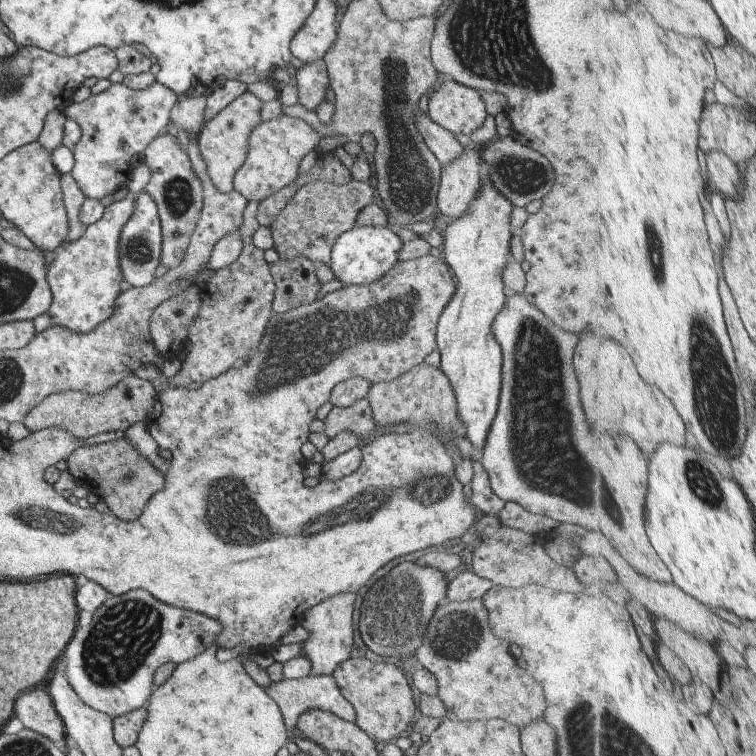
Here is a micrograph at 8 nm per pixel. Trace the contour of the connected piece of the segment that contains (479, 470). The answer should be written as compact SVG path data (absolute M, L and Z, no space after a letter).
M472 461L474 476L470 483L472 489L472 502L482 514L499 514L504 508L505 501L498 498L490 484L486 469L480 464L480 461Z

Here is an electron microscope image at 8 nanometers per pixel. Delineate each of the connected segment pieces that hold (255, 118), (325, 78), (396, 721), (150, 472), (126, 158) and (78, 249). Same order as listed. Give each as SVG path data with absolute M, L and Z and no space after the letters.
M246 91L204 124L200 136L198 136L198 148L204 158L206 175L218 192L228 194L234 190L232 180L234 180L234 174L240 170L242 163L246 160L250 133L263 121L260 114L262 104L263 101L258 96Z
M322 58L298 66L292 71L292 81L298 88L298 104L309 110L317 110L322 102L326 102L326 91L331 86L326 64Z
M350 657L332 672L340 694L354 706L354 724L374 742L396 740L416 714L412 689L400 663L372 660L370 657Z
M126 438L78 447L66 460L68 472L74 476L75 482L88 487L108 506L110 514L124 522L140 518L150 498L164 488L165 475L158 472L144 456L138 454L136 448Z
M157 81L142 90L128 88L124 83L111 83L103 92L92 94L83 102L72 103L64 109L67 118L76 121L82 131L81 139L72 148L75 163L70 176L74 178L78 190L84 194L85 198L102 200L114 194L116 190L122 190L124 186L127 186L128 178L135 169L130 164L132 156L138 156L141 159L148 144L164 131L166 124L171 120L170 113L176 104L176 98L175 92Z
M129 193L106 206L102 218L87 226L78 240L61 244L54 251L54 260L47 269L47 284L53 294L47 313L54 325L64 326L76 334L86 334L116 310L117 298L126 286L120 270L120 234L134 212L135 198Z

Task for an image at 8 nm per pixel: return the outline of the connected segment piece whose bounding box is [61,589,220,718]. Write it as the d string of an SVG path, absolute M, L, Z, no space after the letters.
M134 589L126 594L109 595L104 604L93 612L90 624L77 627L63 651L61 665L66 671L70 686L86 706L90 706L96 712L108 714L110 718L116 718L146 704L154 689L156 668L169 662L177 665L202 654L212 645L216 646L218 632L220 632L220 624L216 620L204 614L174 608L154 598L146 590Z

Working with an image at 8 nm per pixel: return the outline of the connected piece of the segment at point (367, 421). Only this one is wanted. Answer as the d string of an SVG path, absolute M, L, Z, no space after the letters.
M368 399L357 400L348 408L332 407L330 413L323 420L326 438L334 438L338 434L350 432L363 442L376 432L376 424Z

